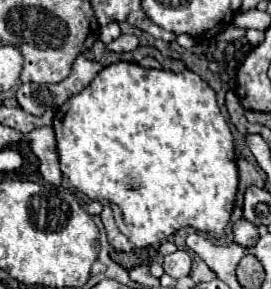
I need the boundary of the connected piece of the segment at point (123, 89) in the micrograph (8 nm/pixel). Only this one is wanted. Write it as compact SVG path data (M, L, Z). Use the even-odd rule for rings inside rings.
M129 62L109 64L95 76L89 88L71 96L57 110L53 128L61 172L79 192L89 198L111 202L117 228L133 242L134 247L157 248L165 238L185 226L219 238L227 230L239 184L233 136L219 110L215 92L195 72L185 70L175 74L167 70L141 68ZM163 130L171 130L171 134L161 138ZM167 170L177 178L177 186L175 180L171 184L171 174Z

